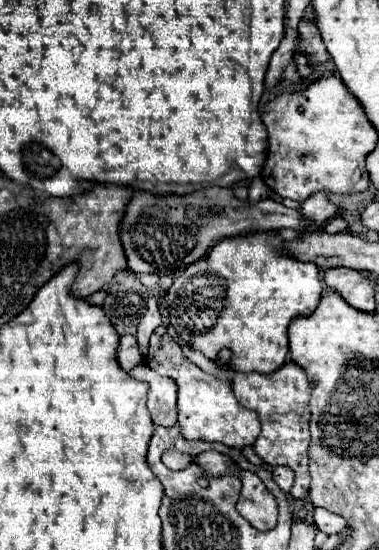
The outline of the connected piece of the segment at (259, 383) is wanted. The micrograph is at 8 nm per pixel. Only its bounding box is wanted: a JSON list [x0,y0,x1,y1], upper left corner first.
[232,362,310,498]

